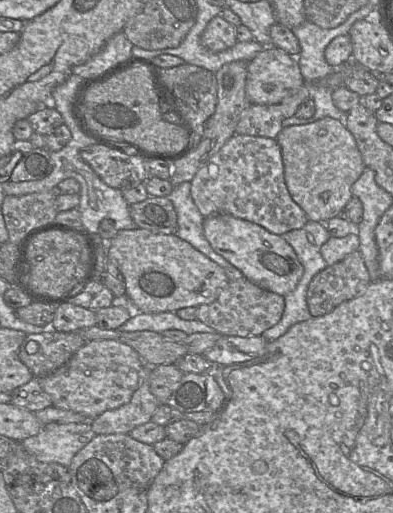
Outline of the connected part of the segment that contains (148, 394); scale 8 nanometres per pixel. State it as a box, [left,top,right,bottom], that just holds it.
[91,365,161,435]

